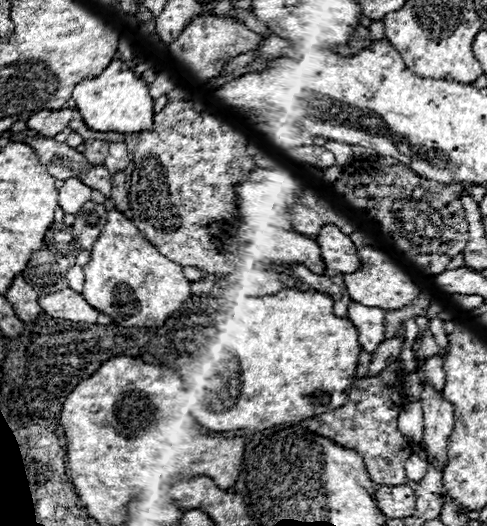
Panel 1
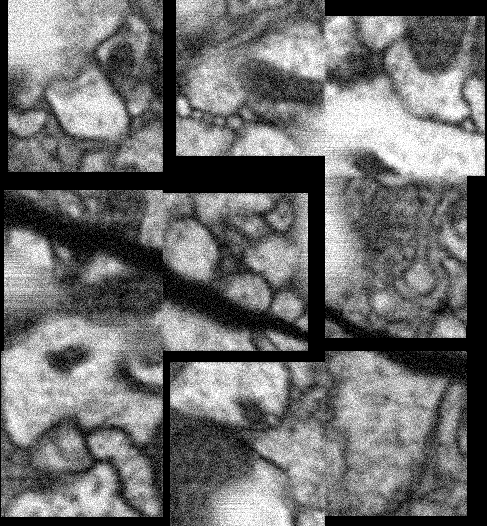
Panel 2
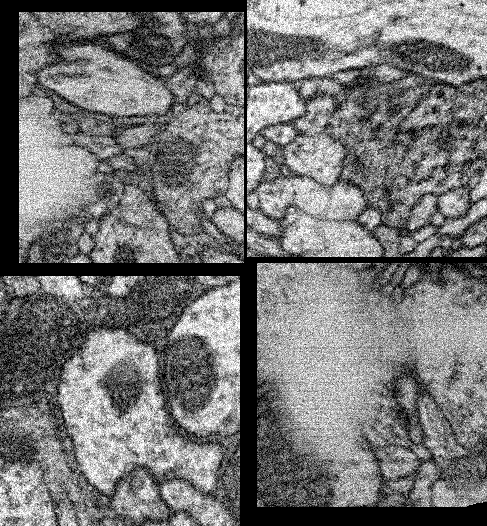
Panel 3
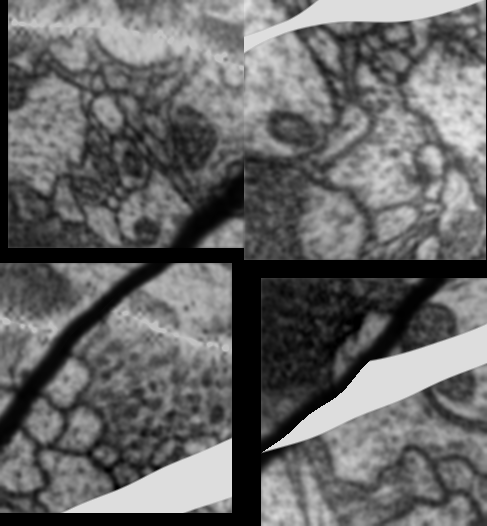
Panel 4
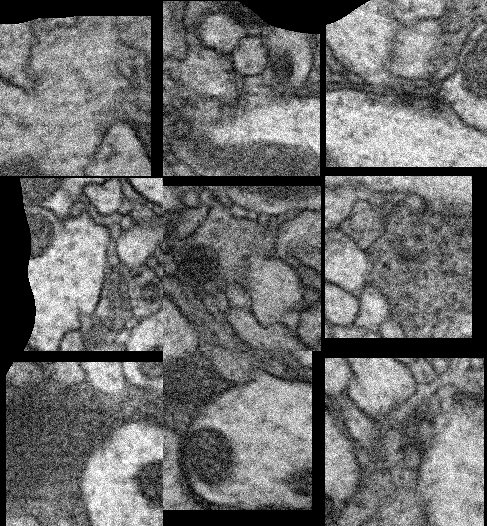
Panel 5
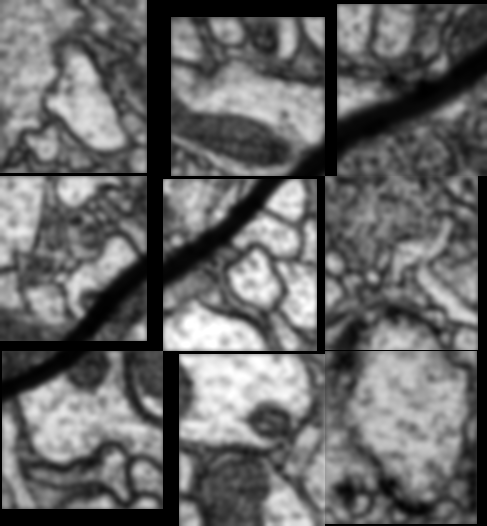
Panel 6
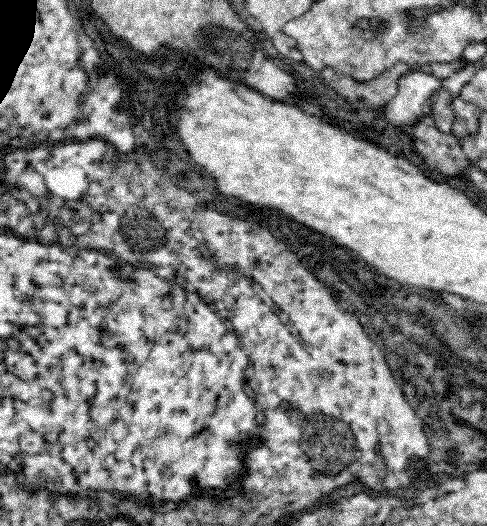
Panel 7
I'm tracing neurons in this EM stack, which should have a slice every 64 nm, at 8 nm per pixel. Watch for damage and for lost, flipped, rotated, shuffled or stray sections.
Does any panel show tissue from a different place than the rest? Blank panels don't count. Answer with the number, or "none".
7

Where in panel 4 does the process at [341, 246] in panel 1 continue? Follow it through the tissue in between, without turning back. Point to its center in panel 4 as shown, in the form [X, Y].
[15, 470]

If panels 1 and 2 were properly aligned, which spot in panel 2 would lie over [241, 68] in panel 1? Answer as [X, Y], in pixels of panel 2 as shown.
[283, 32]

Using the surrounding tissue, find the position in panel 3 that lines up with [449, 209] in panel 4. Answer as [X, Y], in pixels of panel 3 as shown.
[438, 454]

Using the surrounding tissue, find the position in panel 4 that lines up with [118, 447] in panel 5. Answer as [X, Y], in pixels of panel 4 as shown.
[357, 337]

